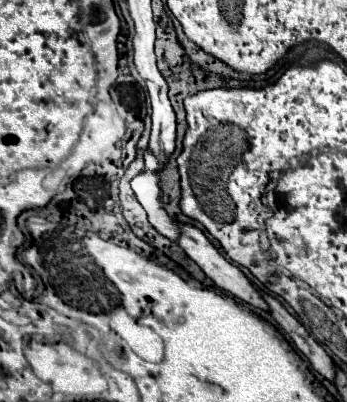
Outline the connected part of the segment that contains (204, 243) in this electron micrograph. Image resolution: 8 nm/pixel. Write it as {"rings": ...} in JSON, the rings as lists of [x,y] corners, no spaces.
{"rings":[[[176,221],[176,227],[180,231],[178,237],[178,245],[182,247],[182,251],[226,293],[232,293],[236,299],[246,301],[258,309],[266,309],[266,303],[262,301],[262,297],[258,297],[256,289],[252,287],[250,279],[230,261],[226,261],[218,249],[206,239],[206,235],[190,225],[190,223],[180,223]]]}

